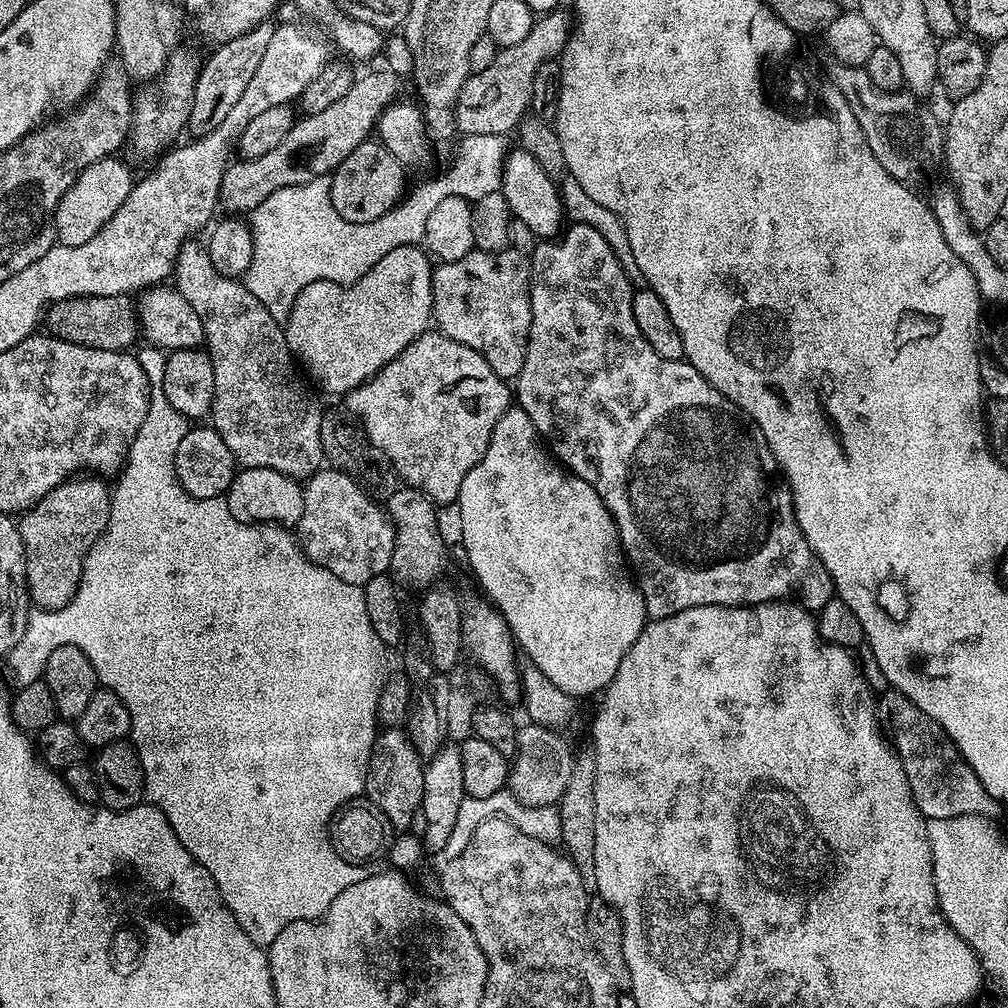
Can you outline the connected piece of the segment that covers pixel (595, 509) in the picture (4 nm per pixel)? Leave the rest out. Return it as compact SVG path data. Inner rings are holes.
M512 406L502 414L502 418L498 420L498 426L494 426L486 454L482 454L474 470L470 470L466 478L462 478L459 508L460 536L464 539L464 552L468 555L468 564L472 567L477 582L484 587L483 595L504 616L504 621L508 623L519 651L523 655L525 652L530 663L538 666L538 670L542 670L542 674L546 674L546 678L550 678L550 682L554 682L554 686L558 686L558 690L562 690L568 696L581 698L580 696L592 696L595 692L596 695L603 693L614 678L614 674L618 674L618 666L622 666L622 658L626 658L630 646L634 646L638 634L643 630L646 613L644 595L641 594L633 573L626 563L614 518L610 510L606 510L602 498L598 498L594 486L590 486L590 482L582 478L573 476L567 468L557 463L550 455L549 449L542 443L534 422L530 422L530 414L523 412L519 406Z

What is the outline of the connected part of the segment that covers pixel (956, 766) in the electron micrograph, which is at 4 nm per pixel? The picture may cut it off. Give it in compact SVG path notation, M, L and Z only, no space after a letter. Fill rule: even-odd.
M889 687L887 691L881 696L879 693L878 716L886 725L890 743L902 762L902 770L906 770L912 797L924 819L930 821L959 816L992 818L998 808L997 801L986 794L982 782L978 782L968 763L960 759L960 752L938 726L938 722L922 714L922 710L918 710L918 706L914 706L914 702L910 702L910 698L896 688Z

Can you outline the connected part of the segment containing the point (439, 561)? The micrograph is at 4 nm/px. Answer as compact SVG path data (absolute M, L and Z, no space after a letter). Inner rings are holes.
M400 486L386 502L386 512L396 530L391 575L401 585L409 584L412 588L420 588L419 590L435 585L439 581L436 579L443 574L444 567L448 564L448 552L444 549L444 540L440 537L439 526L436 525L437 505L416 488Z

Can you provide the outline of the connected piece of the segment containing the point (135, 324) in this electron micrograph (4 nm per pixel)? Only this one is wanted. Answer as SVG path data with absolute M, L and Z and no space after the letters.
M131 295L80 296L58 301L48 308L47 322L47 331L60 340L111 352L129 351L133 347L131 344L142 336L138 308Z

